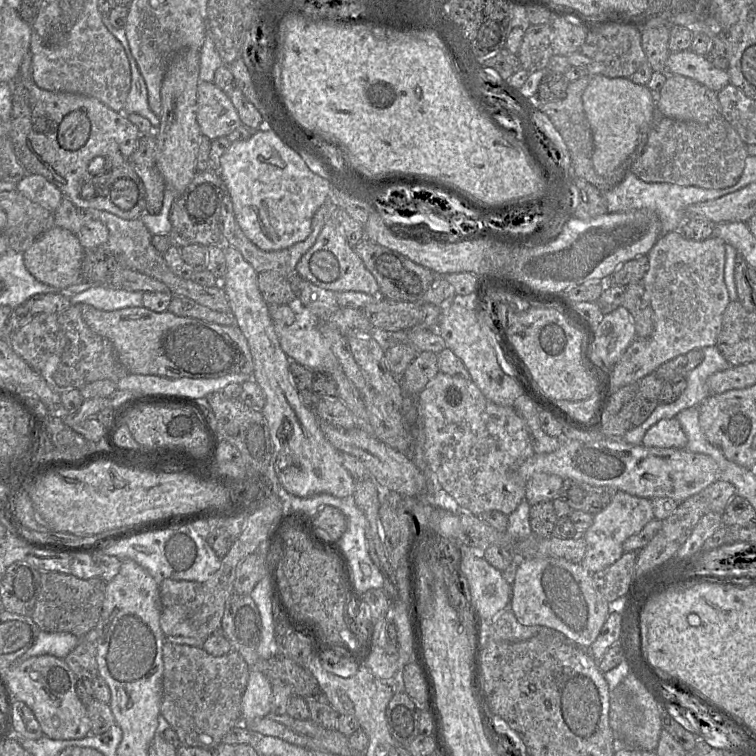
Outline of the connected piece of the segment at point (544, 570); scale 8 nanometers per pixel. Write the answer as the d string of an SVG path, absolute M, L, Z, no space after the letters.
M560 558L523 559L516 570L508 606L517 620L561 632L583 649L597 639L608 615L608 602L595 589L592 573L579 563Z

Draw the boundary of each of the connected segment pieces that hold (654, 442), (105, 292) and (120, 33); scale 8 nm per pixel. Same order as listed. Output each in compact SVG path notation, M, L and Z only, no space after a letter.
M661 419L652 425L642 438L645 447L678 448L686 447L687 436L677 419Z
M91 286L89 289L73 295L69 299L72 305L88 304L102 311L143 307L143 292L109 286Z
M103 15L102 21L106 26L106 28L108 29L108 31L124 47L131 67L131 74L132 74L131 88L126 100L123 113L125 115L135 113L147 118L152 124L155 131L155 128L159 128L160 126L160 117L157 116L149 107L147 86L139 70L137 62L131 52L125 33L125 28L120 28L120 29L114 28L111 25L107 15Z

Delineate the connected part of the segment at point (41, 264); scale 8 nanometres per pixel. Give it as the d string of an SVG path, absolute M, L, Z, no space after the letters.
M54 226L39 238L23 253L24 265L39 282L58 289L67 288L81 279L81 267L85 249L77 236L72 232Z

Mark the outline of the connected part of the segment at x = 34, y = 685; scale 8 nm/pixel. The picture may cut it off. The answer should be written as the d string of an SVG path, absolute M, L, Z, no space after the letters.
M50 655L31 657L3 671L15 700L25 703L34 713L43 736L53 740L82 739L91 734L86 706L76 694L77 677L64 660Z

